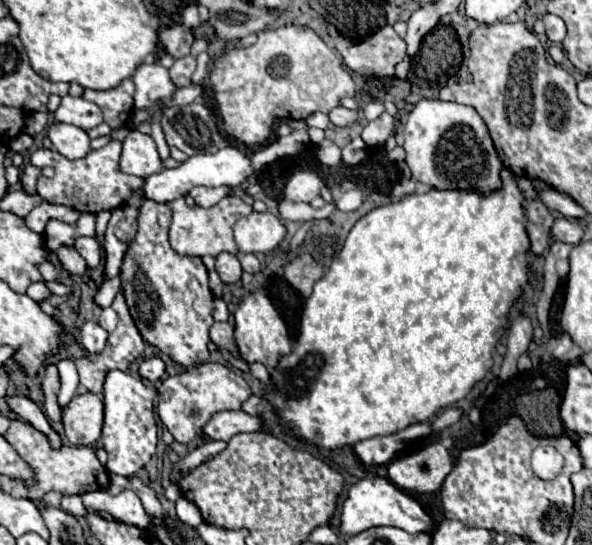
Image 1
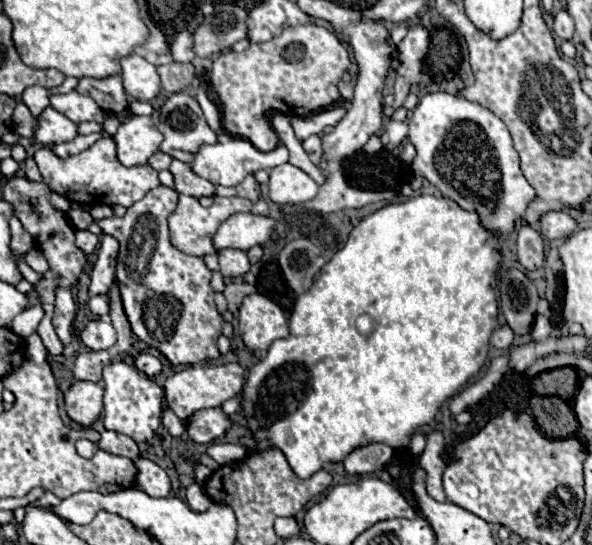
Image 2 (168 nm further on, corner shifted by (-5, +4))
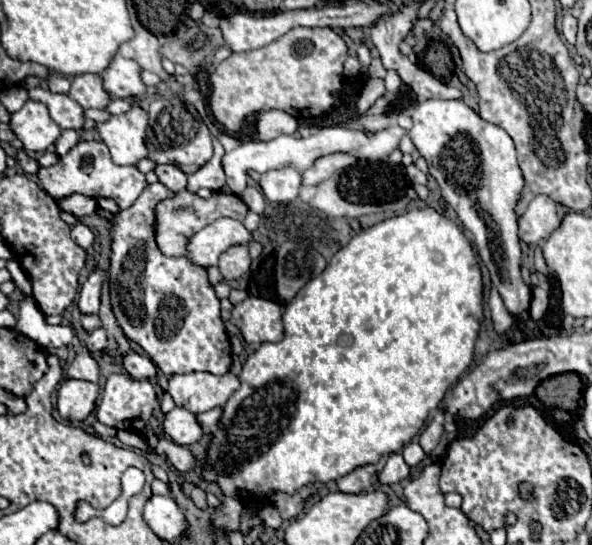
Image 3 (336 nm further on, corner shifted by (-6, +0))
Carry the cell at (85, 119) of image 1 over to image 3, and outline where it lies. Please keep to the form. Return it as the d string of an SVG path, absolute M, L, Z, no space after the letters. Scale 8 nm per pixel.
M45 88L29 90L29 98L43 102L49 108L51 118L65 130L65 128L81 128L85 124L83 108L65 94L53 94Z

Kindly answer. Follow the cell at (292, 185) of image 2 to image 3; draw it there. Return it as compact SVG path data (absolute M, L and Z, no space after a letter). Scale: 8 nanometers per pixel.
M279 168L261 174L261 190L271 202L293 202L301 190L301 172L295 168Z

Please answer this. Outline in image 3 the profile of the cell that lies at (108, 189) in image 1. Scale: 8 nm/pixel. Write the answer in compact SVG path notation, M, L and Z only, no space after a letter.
M89 140L79 142L73 150L65 154L65 158L61 156L61 160L55 166L39 168L37 178L43 190L53 198L65 198L71 194L83 194L89 198L113 198L119 204L119 208L129 208L147 186L145 174L139 172L137 166L117 166L111 160L109 148L103 142Z

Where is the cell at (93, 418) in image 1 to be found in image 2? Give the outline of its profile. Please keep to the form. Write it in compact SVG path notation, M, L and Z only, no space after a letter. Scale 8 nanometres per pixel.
M86 380L74 382L64 392L64 408L70 420L82 426L92 426L92 422L102 412L102 394L104 388L96 382L86 382Z

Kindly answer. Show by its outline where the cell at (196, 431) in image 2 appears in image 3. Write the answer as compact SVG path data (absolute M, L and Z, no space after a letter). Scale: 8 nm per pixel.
M173 408L163 420L163 428L165 428L165 434L181 446L195 444L203 438L201 422L193 412L187 412L185 408Z

